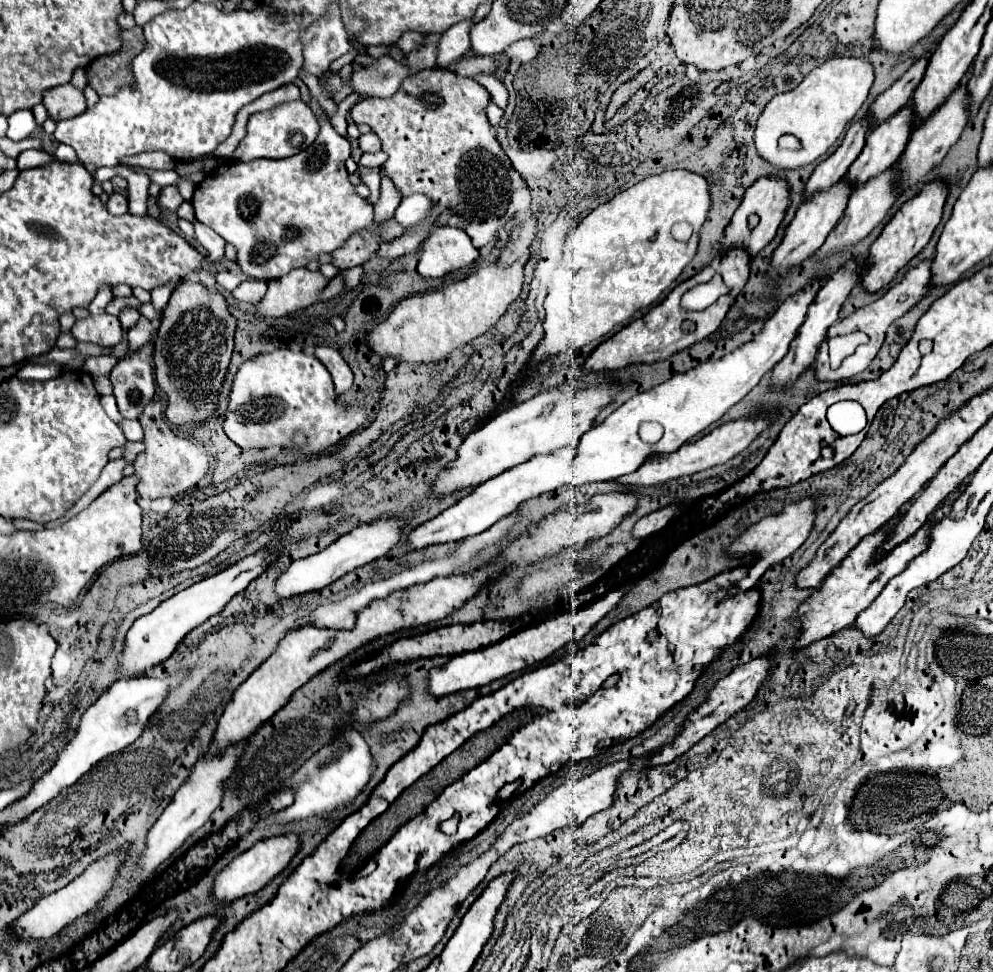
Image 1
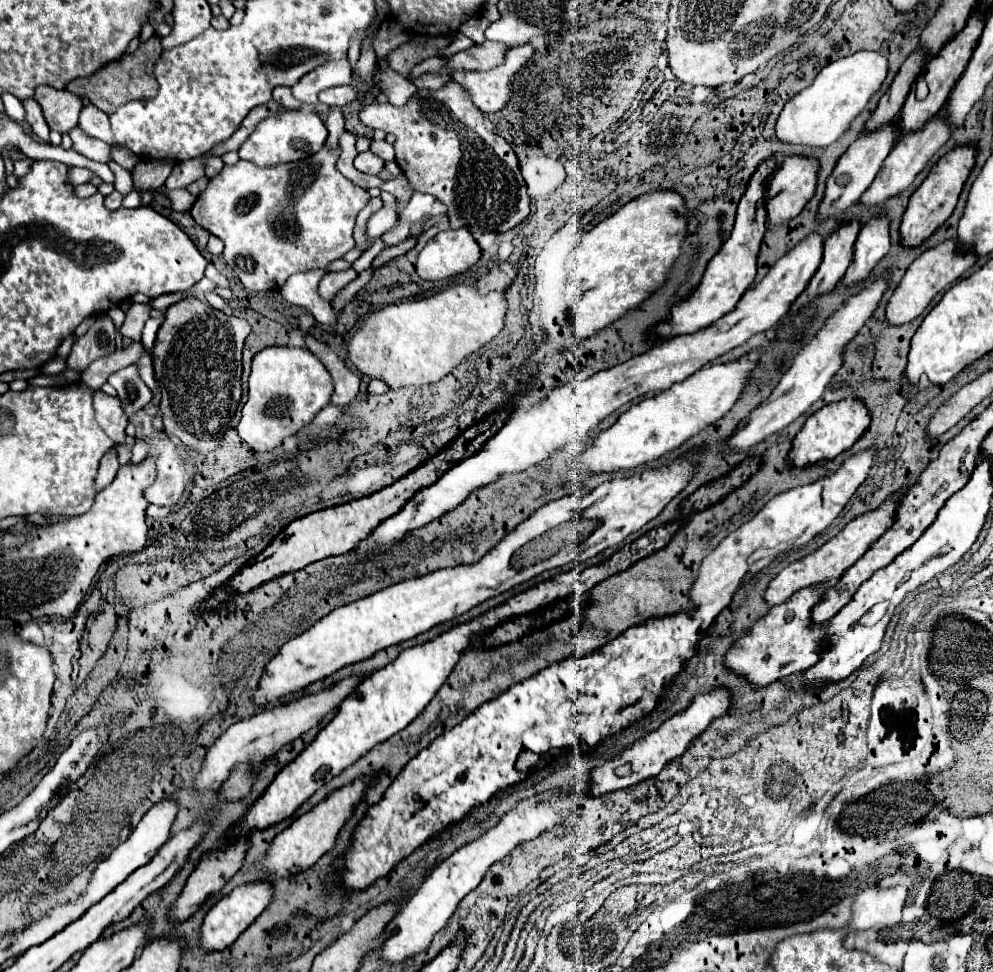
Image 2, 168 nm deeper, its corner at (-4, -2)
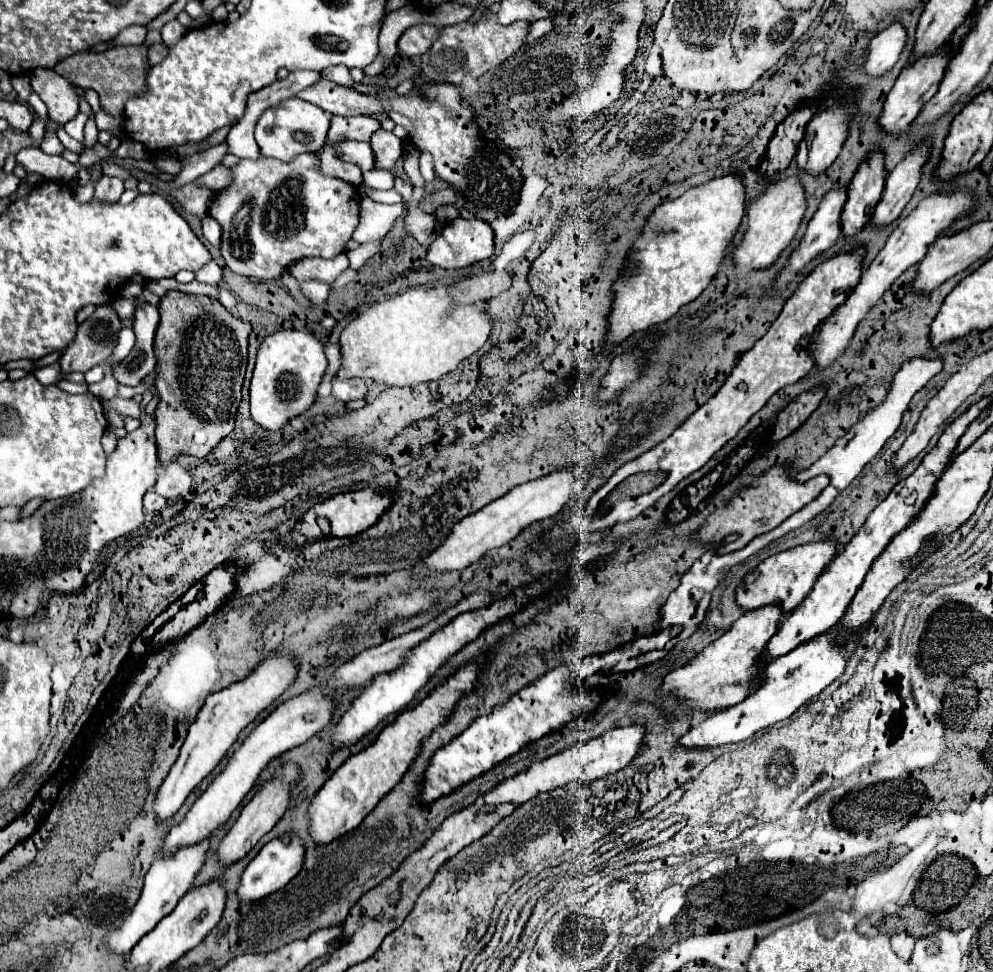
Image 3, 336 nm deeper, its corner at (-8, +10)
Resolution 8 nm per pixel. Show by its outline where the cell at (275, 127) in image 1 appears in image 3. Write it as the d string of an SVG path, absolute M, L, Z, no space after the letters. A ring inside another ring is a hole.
M291 98L291 100L281 102L275 108L267 108L259 116L257 126L255 126L255 140L263 156L289 162L299 154L319 152L325 146L327 130L329 130L329 114L325 110L301 98Z

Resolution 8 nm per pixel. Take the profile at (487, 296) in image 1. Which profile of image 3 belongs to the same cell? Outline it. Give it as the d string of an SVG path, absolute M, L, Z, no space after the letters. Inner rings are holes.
M449 286L435 288L409 288L403 294L389 296L383 302L365 306L363 312L345 326L341 332L341 368L337 378L371 378L373 382L385 382L389 386L413 386L431 382L443 374L455 370L461 360L477 352L489 338L491 324L485 314L485 306L455 306L449 296Z

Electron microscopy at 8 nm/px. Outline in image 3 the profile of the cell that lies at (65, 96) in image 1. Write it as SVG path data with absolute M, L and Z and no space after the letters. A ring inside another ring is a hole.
M35 68L31 72L31 88L41 96L49 110L49 118L59 126L67 124L79 112L79 96L69 80L51 68Z

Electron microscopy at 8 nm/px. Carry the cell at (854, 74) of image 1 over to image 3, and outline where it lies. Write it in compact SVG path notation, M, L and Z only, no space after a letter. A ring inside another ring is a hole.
M895 20L889 28L879 32L871 40L867 50L867 60L865 60L867 74L877 78L887 70L891 70L899 60L899 54L903 52L905 42L907 42L907 30L899 20Z

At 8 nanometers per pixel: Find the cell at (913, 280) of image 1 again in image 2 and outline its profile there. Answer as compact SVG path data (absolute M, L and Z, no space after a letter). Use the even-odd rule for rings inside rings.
M947 240L935 248L925 250L905 272L901 284L893 290L893 296L889 298L887 306L885 306L885 316L887 322L891 326L899 326L899 324L907 324L911 320L915 320L917 316L923 314L923 310L929 306L929 302L943 292L945 288L949 288L953 282L957 282L973 264L977 258L973 256L959 256L955 252L955 244L957 240Z

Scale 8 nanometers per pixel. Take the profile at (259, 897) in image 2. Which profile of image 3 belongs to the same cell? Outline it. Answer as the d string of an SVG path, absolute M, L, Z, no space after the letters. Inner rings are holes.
M291 836L289 844L283 844L281 838L273 838L269 844L265 844L261 848L261 852L245 868L241 882L239 882L239 888L237 888L239 900L251 902L257 898L265 898L271 892L277 892L281 886L285 886L301 870L303 860L305 860L305 846L297 836Z

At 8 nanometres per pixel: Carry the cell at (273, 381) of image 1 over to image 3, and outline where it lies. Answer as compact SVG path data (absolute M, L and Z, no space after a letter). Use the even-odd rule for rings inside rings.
M279 330L267 336L257 352L251 378L251 416L265 430L281 430L291 418L303 414L313 402L327 370L323 344L307 330Z

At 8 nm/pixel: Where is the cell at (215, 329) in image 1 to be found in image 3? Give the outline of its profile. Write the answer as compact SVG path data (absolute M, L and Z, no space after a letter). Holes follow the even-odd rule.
M167 292L159 302L159 314L161 320L155 334L155 390L159 394L159 406L155 410L155 440L161 464L167 464L181 454L205 458L235 428L235 412L241 402L241 386L247 368L247 338L251 324L231 316L215 298L183 292Z

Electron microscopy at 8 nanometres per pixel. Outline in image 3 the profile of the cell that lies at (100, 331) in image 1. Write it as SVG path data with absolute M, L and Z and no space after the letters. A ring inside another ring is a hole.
M99 306L77 328L75 340L65 348L59 358L63 372L87 372L103 364L117 346L121 322L111 306Z

